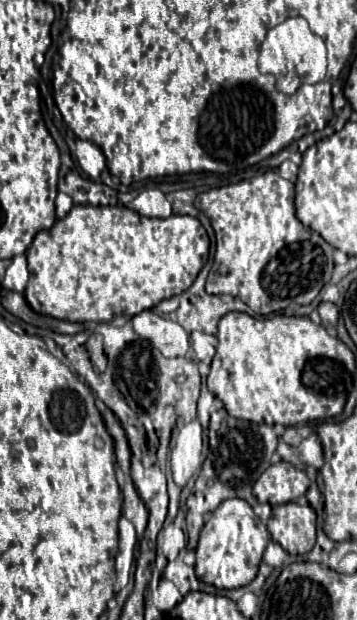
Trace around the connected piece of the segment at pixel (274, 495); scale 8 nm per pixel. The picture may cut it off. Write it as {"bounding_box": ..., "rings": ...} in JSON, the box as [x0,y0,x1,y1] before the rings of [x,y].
{"bounding_box":[252,461,310,505],"rings":[[[280,461],[270,465],[252,487],[255,497],[260,503],[280,505],[290,503],[296,497],[304,495],[310,485],[308,475],[302,469],[296,469],[292,463]]]}

